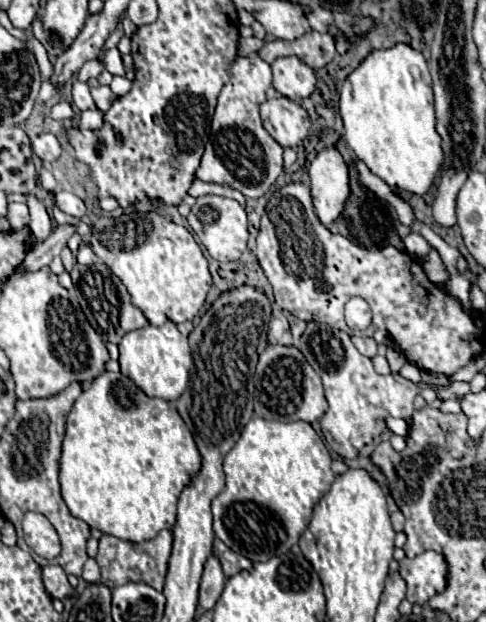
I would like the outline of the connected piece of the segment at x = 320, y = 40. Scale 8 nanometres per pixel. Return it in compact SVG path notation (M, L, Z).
M332 25L326 33L318 33L318 31L308 31L306 35L294 39L294 41L270 41L266 43L258 55L266 61L272 63L278 57L288 57L288 55L296 55L302 57L302 61L306 61L306 65L310 65L312 69L320 69L324 65L328 65L332 61L332 57L336 55L336 41L338 29Z

